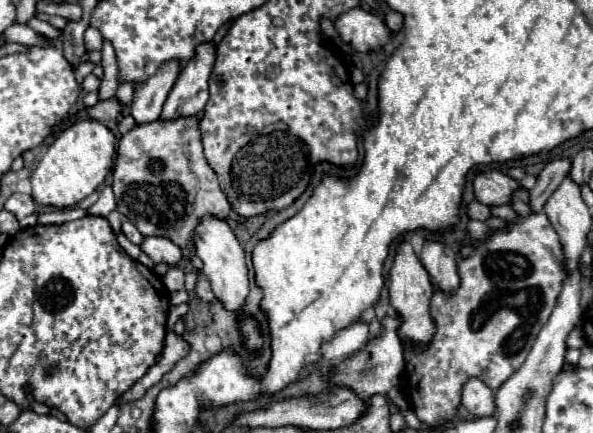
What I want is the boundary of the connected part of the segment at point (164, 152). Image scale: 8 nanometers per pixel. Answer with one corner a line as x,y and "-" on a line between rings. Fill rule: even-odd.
175,117
173,121
157,119
149,125
135,125
121,137
117,163
113,171
113,193
117,211
125,215
145,237
167,237
179,247
193,245
193,229
205,215
229,219
231,205
219,187
217,175
203,159
199,119
-
197,143
197,165
203,165
203,187
199,171
193,173
189,147

